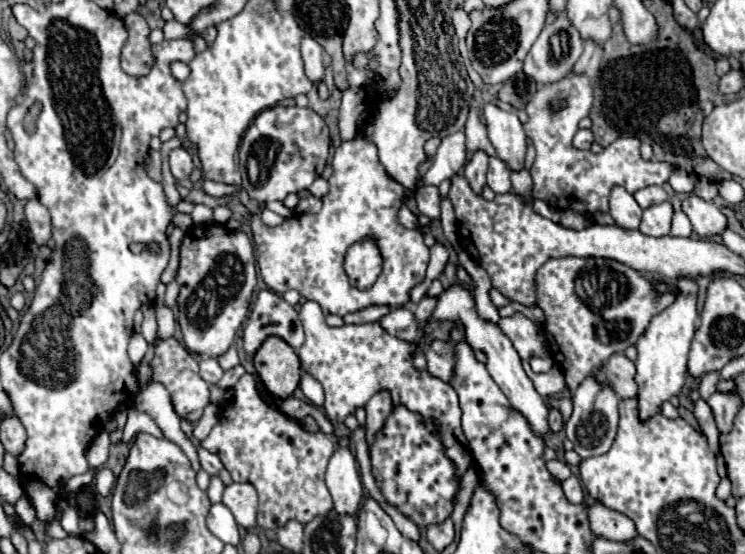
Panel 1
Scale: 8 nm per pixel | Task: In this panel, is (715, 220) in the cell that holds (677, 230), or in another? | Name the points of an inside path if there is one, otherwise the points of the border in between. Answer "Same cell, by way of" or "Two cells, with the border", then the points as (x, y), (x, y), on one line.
Two cells, with the border (682, 211), (690, 219), (694, 236)

